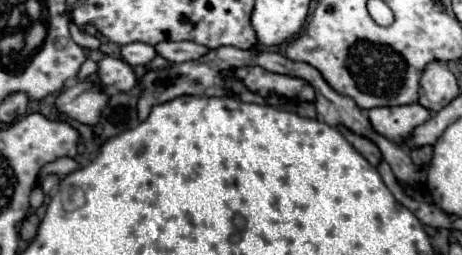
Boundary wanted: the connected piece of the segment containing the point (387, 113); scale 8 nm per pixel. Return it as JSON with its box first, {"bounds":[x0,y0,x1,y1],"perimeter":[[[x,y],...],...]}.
{"bounds":[368,104,432,146],"perimeter":[[[420,104],[408,106],[390,106],[390,108],[372,108],[368,112],[372,128],[392,140],[398,146],[410,138],[412,130],[432,118],[432,112]]]}

